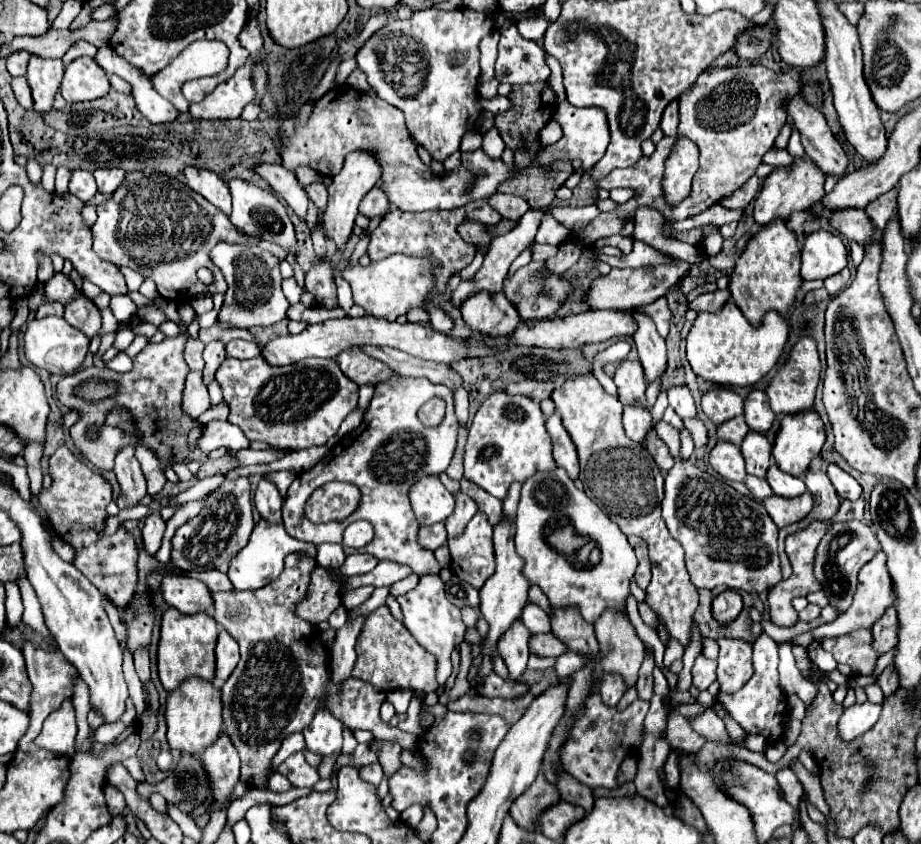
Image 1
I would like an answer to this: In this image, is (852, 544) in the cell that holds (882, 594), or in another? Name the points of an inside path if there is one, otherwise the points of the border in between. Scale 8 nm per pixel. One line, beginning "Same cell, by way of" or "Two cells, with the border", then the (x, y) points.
Two cells, with the border (841, 614), (848, 611), (852, 606), (860, 569), (881, 550)

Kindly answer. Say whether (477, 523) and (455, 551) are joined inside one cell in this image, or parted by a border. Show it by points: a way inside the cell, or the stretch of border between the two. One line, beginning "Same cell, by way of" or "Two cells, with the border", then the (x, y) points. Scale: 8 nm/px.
Same cell, by way of (469, 536)

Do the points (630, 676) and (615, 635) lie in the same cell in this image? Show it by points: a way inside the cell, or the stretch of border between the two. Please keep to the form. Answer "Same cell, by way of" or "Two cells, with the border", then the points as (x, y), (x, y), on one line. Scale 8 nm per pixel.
Same cell, by way of (621, 664)

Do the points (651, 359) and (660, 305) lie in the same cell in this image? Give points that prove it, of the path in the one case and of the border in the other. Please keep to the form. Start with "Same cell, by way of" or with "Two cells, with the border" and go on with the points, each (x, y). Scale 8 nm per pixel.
Two cells, with the border (634, 309), (635, 312), (640, 312), (641, 314), (647, 315), (649, 318), (652, 318), (652, 321), (655, 323), (658, 333), (663, 338), (665, 338)

